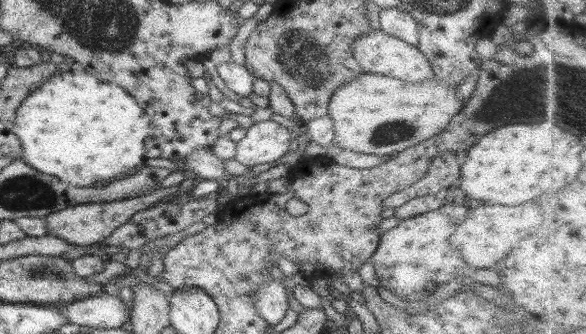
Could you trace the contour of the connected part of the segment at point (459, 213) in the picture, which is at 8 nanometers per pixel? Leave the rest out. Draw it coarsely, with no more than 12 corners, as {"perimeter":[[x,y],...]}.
{"perimeter":[[466,206],[404,219],[369,260],[380,286],[417,300],[473,275],[450,236]]}

